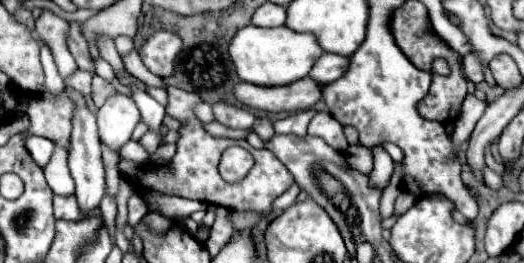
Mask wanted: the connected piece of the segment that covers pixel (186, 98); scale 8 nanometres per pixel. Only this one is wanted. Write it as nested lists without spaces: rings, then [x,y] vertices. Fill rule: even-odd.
[[[168,86],[166,92],[168,95],[166,112],[172,118],[176,118],[178,122],[182,122],[182,126],[178,130],[178,152],[172,158],[174,174],[166,176],[164,172],[160,172],[154,166],[138,166],[134,162],[126,162],[126,160],[120,158],[120,162],[118,162],[120,174],[126,176],[138,190],[154,188],[154,190],[160,190],[160,192],[166,192],[166,194],[192,198],[192,200],[202,200],[202,202],[209,202],[207,204],[222,206],[228,210],[268,212],[272,202],[294,184],[294,178],[290,176],[290,172],[286,172],[286,166],[268,148],[256,150],[246,140],[216,138],[216,136],[208,134],[204,130],[204,124],[194,114],[194,108],[202,102],[202,98],[196,92],[186,92],[184,90],[182,92],[181,89],[172,86]],[[230,146],[242,146],[254,156],[254,168],[244,176],[242,182],[236,182],[236,184],[224,182],[218,174],[220,156]]]

